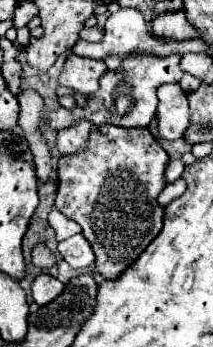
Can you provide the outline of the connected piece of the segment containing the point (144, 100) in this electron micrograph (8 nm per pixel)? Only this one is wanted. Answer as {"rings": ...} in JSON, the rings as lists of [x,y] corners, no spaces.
{"rings":[[[170,55],[170,57],[132,57],[132,59],[122,59],[122,67],[118,71],[108,71],[102,77],[102,87],[98,93],[92,93],[88,97],[88,107],[80,109],[76,107],[74,111],[58,109],[50,113],[50,121],[46,127],[52,129],[66,129],[78,119],[90,119],[94,125],[118,125],[118,127],[148,127],[152,119],[156,117],[156,87],[162,83],[178,82],[184,72],[178,68],[180,65],[180,55]]]}

